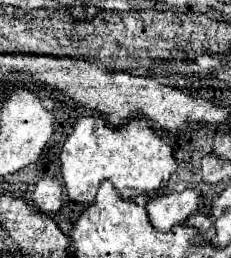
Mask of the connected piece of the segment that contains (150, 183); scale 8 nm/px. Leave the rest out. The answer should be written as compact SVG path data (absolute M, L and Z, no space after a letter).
M86 115L86 117L78 119L78 123L74 125L74 131L68 135L68 139L62 147L60 171L62 171L64 187L66 187L70 201L90 205L98 193L100 183L106 179L110 179L114 183L114 187L118 189L118 193L122 193L124 199L136 199L142 193L150 193L150 191L166 187L170 175L176 171L176 161L172 157L172 147L168 143L164 143L148 127L148 123L142 117L136 117L128 125L122 125L122 127L110 127L102 117Z

